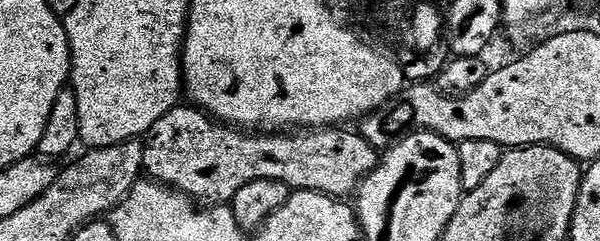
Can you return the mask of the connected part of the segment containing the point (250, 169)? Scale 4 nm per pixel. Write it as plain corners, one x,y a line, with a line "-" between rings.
196,105
185,106
172,107
167,114
159,117
159,121
155,121
155,125
147,132
143,143
143,171
150,180
172,187
174,191
180,191
181,194
205,205
232,204
235,193
239,193
243,185
251,185
251,181
264,179
283,181
283,185
293,191
314,191
329,195
332,199
344,200
356,192
362,180
379,162
378,148
371,146
357,129
342,129
336,126
297,129
292,133
250,133
214,119

